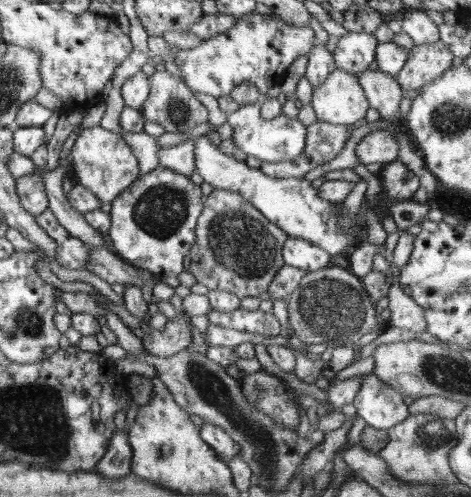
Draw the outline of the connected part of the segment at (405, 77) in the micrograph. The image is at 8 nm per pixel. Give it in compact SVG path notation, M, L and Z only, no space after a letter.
M440 40L434 44L414 45L395 80L402 91L420 91L424 86L441 78L452 66L452 59L452 52Z

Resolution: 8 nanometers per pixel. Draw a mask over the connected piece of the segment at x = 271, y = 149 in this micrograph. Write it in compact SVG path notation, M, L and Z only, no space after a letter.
M261 101L241 105L238 110L227 116L233 128L232 140L247 156L256 157L261 162L294 161L304 154L306 148L306 126L298 119L281 114L276 118L264 119L260 116Z

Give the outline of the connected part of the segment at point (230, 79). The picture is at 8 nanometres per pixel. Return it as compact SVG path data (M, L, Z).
M251 13L241 21L235 21L228 31L220 33L210 40L202 41L192 49L178 50L174 58L175 63L183 73L181 79L190 88L191 92L212 95L214 98L231 95L231 91L239 85L253 85L261 93L261 98L276 84L281 83L287 74L288 68L298 56L310 54L310 48L317 44L312 28L302 28L287 24L280 16L261 16Z

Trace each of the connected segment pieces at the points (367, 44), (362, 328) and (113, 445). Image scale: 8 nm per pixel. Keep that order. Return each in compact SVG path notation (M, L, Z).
M348 31L339 38L333 58L339 70L358 77L375 61L377 38L362 31Z
M330 265L307 272L286 303L289 323L296 340L310 345L326 344L327 348L334 349L352 342L354 352L358 353L358 338L372 330L380 335L387 327L387 322L376 316L375 303L366 292L361 278L338 266Z
M117 431L110 438L104 457L97 463L96 472L104 474L106 478L118 480L130 474L131 463L132 450L128 443L128 434Z

